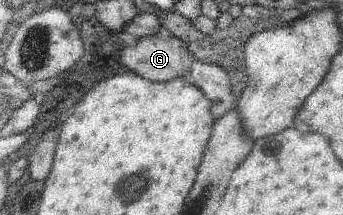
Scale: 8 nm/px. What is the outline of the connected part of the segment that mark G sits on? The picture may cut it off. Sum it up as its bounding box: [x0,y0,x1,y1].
[120,33,196,83]

